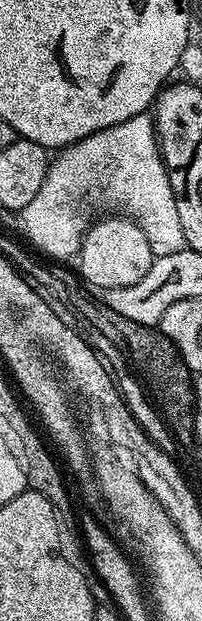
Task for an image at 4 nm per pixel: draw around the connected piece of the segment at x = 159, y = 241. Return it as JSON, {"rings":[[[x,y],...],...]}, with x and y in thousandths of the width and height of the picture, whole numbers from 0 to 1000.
{"rings":[[[743,184],[663,185],[639,195],[599,195],[540,208],[500,208],[401,227],[307,238],[248,258],[233,283],[203,295],[198,309],[163,324],[84,341],[94,366],[114,378],[193,404],[218,404],[252,420],[332,420],[322,417],[386,412],[411,395],[411,380],[455,357],[465,340],[490,343],[584,343],[653,353],[718,375],[718,388],[738,388],[752,412],[782,414],[911,403],[916,393],[896,375],[896,343],[876,343],[876,324],[856,317],[856,304],[837,298],[827,274],[807,264],[807,251],[787,246],[787,227],[767,221],[767,195]]]}

